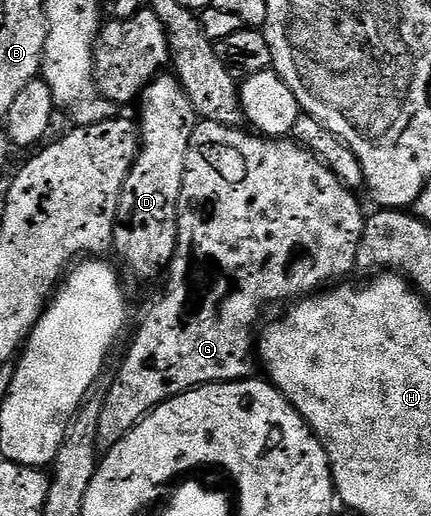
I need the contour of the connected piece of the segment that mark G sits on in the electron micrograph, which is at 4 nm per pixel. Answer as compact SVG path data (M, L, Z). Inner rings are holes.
M209 120L197 123L194 134L190 138L190 150L186 154L186 174L182 178L182 194L178 206L178 238L176 252L172 262L166 269L168 285L164 293L156 300L156 305L148 312L148 317L140 324L136 337L132 340L132 349L124 356L108 393L102 396L102 414L98 417L98 449L107 450L118 446L144 416L149 416L162 402L174 398L178 394L199 388L202 384L229 384L232 380L246 380L253 375L254 364L254 332L251 328L259 325L260 311L264 304L284 304L305 299L331 285L345 279L348 271L356 268L358 246L362 242L362 230L366 219L366 211L360 205L355 191L344 185L320 159L307 148L297 144L291 138L265 138L251 131L244 132L240 128L227 128Z

